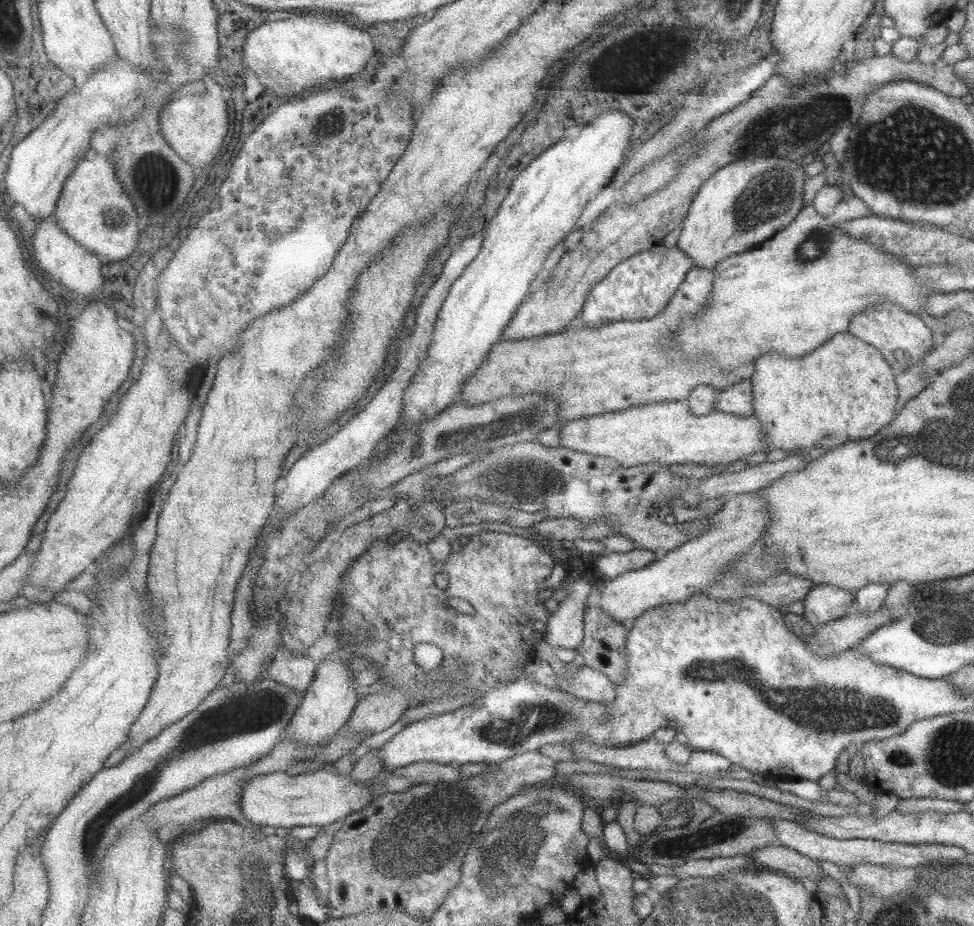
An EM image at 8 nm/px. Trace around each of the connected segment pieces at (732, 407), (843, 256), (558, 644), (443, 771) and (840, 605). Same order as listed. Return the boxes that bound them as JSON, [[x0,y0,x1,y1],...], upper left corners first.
[[711,379,752,416],[665,204,933,372],[544,576,591,651],[397,762,463,785],[802,584,855,625]]

